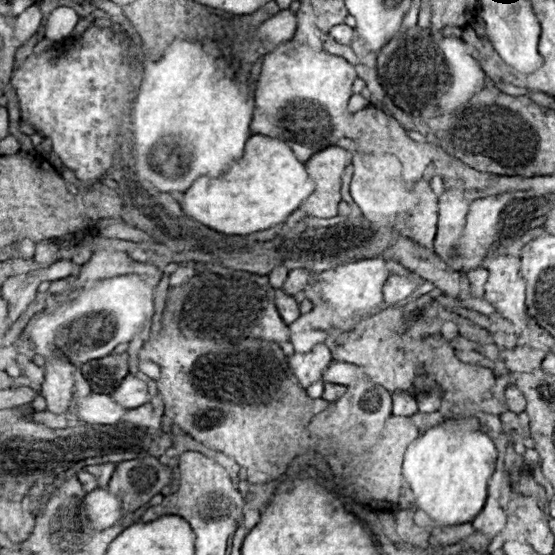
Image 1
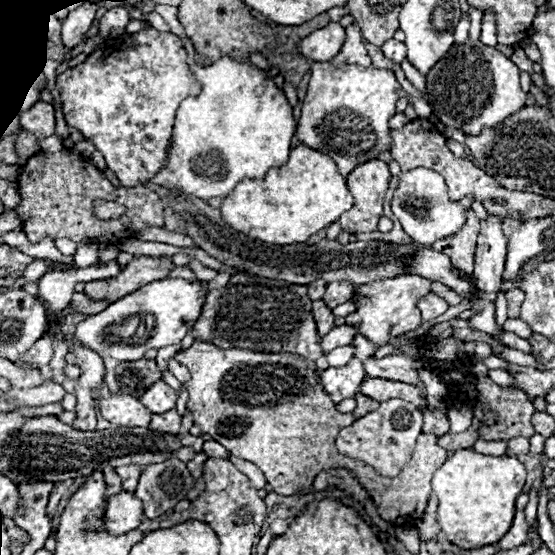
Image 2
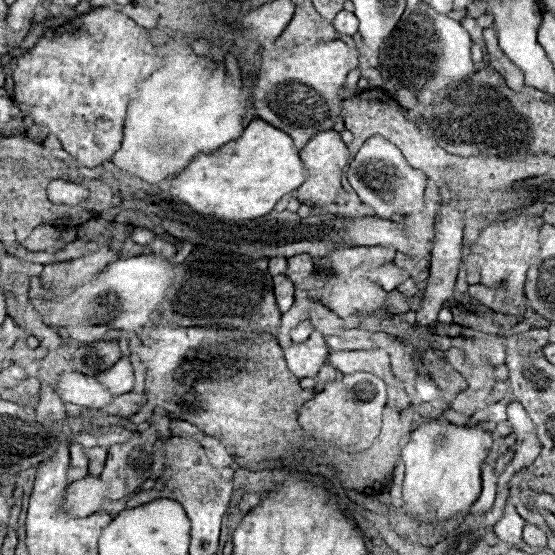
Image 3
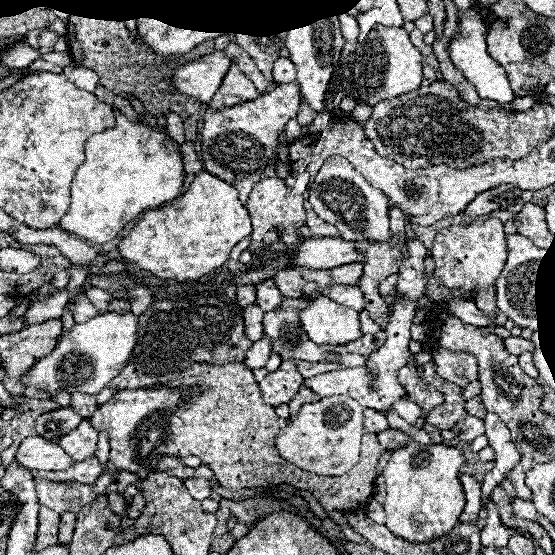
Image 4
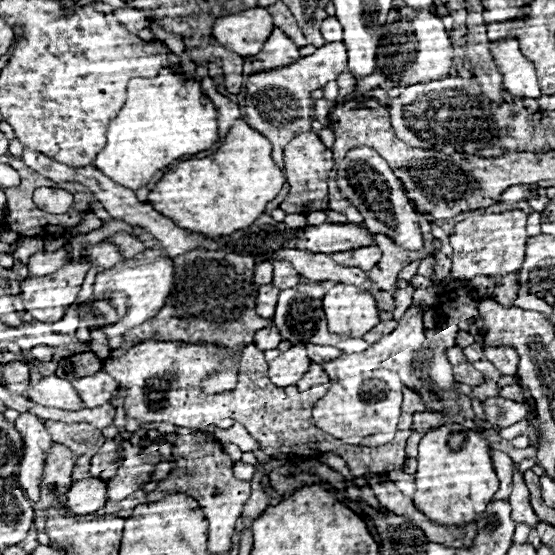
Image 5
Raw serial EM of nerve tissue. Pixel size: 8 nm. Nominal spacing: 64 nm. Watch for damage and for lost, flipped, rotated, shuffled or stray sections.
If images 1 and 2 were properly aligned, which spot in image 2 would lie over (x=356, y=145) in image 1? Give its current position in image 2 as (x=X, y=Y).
(x=400, y=161)

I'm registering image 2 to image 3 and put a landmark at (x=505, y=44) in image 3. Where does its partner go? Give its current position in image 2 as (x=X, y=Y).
(x=553, y=79)

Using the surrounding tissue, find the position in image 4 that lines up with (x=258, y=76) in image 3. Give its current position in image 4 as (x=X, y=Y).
(x=200, y=129)

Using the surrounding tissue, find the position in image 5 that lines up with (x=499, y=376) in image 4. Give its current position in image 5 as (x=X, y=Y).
(x=541, y=360)

